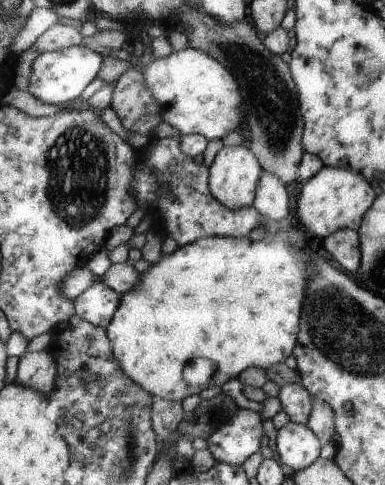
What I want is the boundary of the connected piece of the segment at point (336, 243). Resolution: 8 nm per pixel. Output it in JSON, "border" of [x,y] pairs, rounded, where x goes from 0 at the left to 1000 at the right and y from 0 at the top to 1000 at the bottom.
{"border":[[[888,472],[836,495],[855,524],[873,534],[896,557],[925,567],[938,548],[935,489],[930,476]]]}

